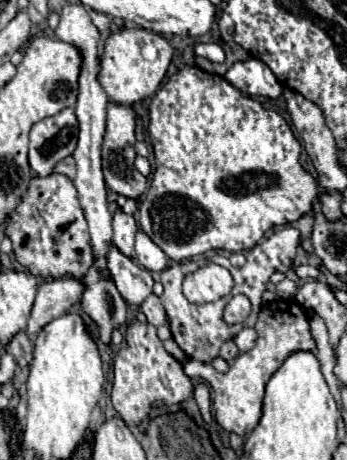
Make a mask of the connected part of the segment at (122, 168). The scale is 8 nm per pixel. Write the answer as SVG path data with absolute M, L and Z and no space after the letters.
M108 104L108 118L106 118L106 134L102 142L102 170L104 170L104 180L106 186L112 192L118 192L126 198L138 198L146 190L146 178L136 170L134 160L136 160L136 112L132 106L122 106L122 104Z

